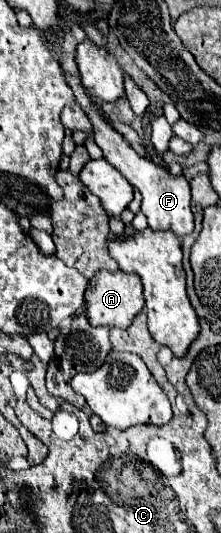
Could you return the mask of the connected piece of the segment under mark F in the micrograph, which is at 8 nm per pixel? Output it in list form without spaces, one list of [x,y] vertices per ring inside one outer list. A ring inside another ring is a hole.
[[[66,33],[66,43],[62,43],[62,51],[58,51],[58,55],[54,55],[54,57],[62,65],[66,81],[72,87],[76,101],[80,101],[80,107],[84,109],[84,113],[92,121],[94,141],[104,151],[104,159],[110,161],[126,177],[126,181],[142,193],[142,213],[148,219],[148,227],[168,229],[178,237],[192,233],[194,217],[192,217],[192,211],[190,211],[190,185],[188,185],[186,177],[184,175],[170,175],[164,167],[158,167],[156,163],[140,157],[130,147],[130,143],[106,123],[106,119],[96,111],[92,99],[86,95],[86,89],[80,85],[80,75],[78,75],[78,67],[76,67],[76,61],[74,61],[74,53],[76,53],[76,39],[70,33]]]

